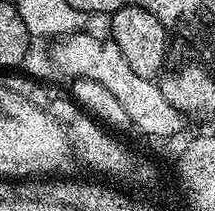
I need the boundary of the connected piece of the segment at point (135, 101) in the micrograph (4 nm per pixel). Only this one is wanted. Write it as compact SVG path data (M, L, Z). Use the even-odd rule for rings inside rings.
M88 30L75 32L70 36L61 36L51 46L52 60L56 63L56 68L60 72L65 72L68 78L78 76L89 76L98 82L106 85L118 98L118 102L126 109L127 116L130 117L132 128L135 131L145 132L152 138L170 138L166 136L176 136L180 132L180 127L186 124L186 117L170 102L166 102L166 97L162 94L159 83L156 80L142 78L126 62L122 50L111 38L99 40L96 36L91 36Z

